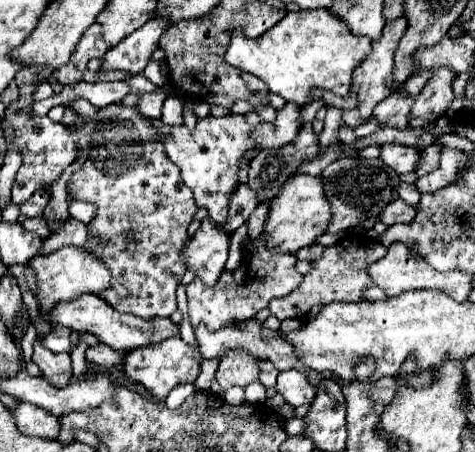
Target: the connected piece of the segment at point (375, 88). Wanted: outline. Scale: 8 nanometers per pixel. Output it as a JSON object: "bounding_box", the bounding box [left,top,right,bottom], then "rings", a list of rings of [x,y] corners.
{"bounding_box":[353,17,407,119],"rings":[[[397,17],[393,21],[387,21],[387,25],[383,29],[383,37],[379,41],[371,43],[371,53],[353,71],[353,89],[357,91],[359,113],[363,119],[369,119],[375,105],[379,101],[383,101],[393,91],[393,55],[395,55],[397,43],[405,35],[405,31],[407,31],[407,19],[405,17]]]}

